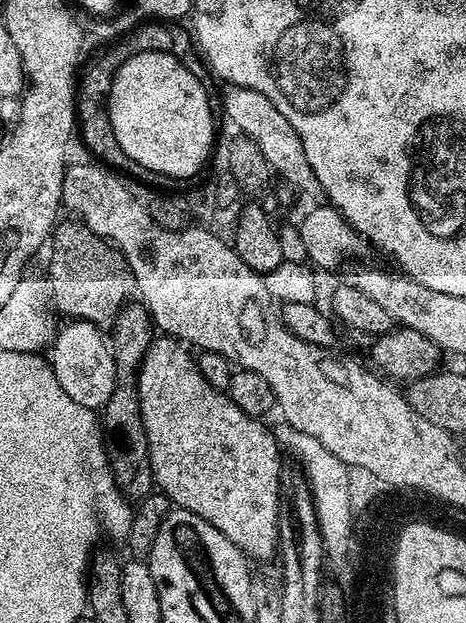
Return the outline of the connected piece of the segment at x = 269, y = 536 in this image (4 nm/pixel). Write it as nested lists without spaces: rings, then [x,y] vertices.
[[[156,338],[152,342],[151,348],[145,353],[143,364],[137,372],[141,417],[145,425],[145,437],[149,441],[149,461],[151,462],[151,472],[155,478],[155,487],[166,495],[178,510],[197,513],[205,521],[209,521],[209,525],[213,525],[213,529],[221,529],[221,533],[225,533],[225,537],[229,537],[229,541],[233,541],[233,545],[237,545],[237,549],[241,549],[248,560],[267,559],[271,554],[273,556],[276,554],[279,542],[279,469],[281,466],[279,442],[270,430],[266,431],[262,427],[263,423],[258,418],[247,416],[233,402],[230,394],[221,392],[213,385],[209,385],[209,381],[205,381],[205,377],[199,371],[198,362],[190,353],[192,354],[182,342],[176,341],[174,338]]]

